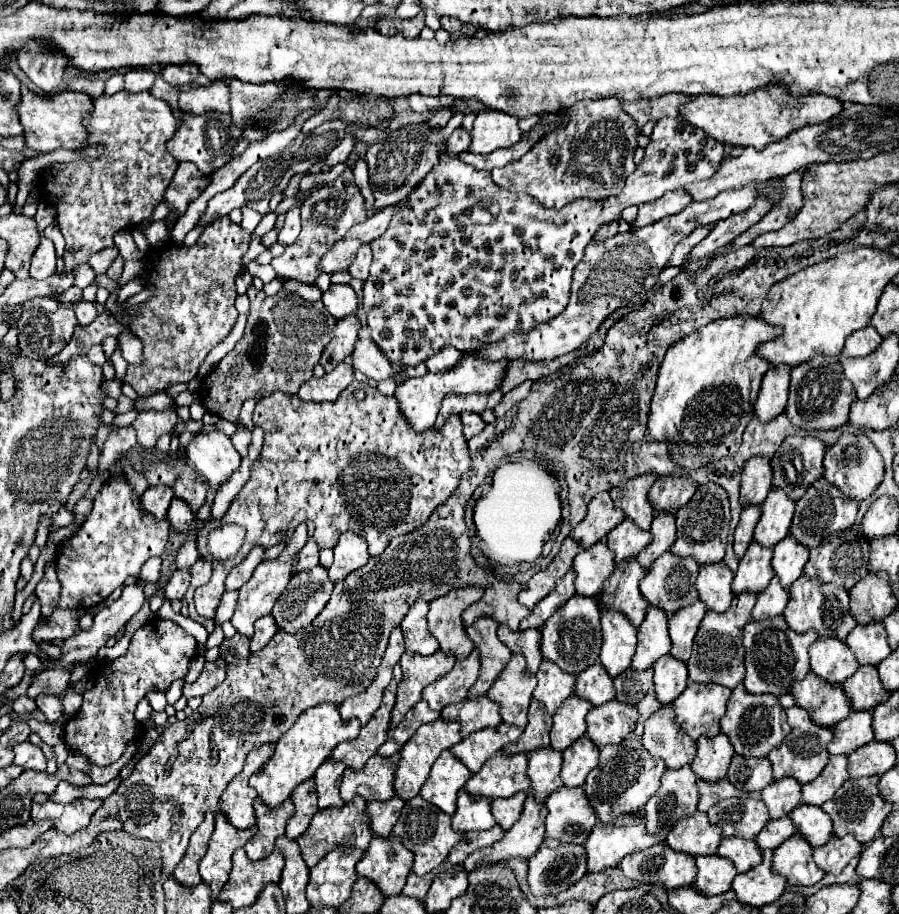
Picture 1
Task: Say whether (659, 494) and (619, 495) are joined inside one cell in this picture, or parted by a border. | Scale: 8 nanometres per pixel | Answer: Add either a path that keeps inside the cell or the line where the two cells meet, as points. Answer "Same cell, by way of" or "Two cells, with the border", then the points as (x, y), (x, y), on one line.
Two cells, with the border (655, 513), (653, 505), (648, 501), (648, 493), (651, 489), (651, 486), (653, 486), (653, 484), (658, 480), (658, 477)

